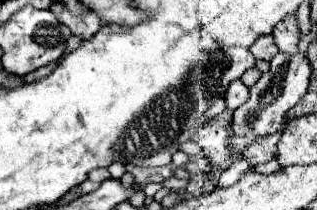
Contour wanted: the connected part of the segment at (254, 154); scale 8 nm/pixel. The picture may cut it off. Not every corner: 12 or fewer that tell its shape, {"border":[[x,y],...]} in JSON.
{"border":[[261,136],[243,150],[255,166],[277,156],[277,136]]}

